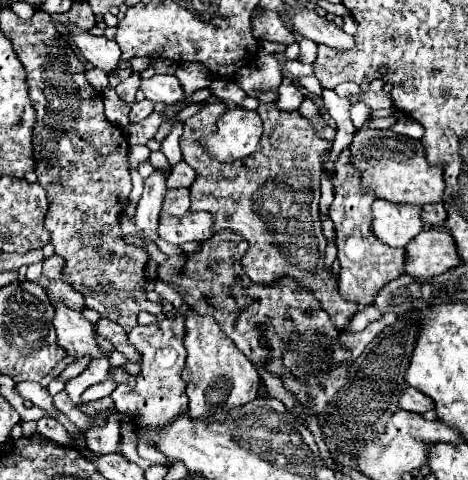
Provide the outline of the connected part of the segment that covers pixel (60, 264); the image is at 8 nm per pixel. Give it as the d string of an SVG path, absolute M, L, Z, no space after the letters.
M52 255L50 259L44 261L44 269L42 269L44 277L62 279L62 271L64 271L64 259L60 255Z

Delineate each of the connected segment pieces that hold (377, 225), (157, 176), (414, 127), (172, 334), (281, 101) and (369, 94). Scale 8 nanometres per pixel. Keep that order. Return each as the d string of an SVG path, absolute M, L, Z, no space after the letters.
M390 201L372 203L372 233L388 247L404 247L422 231L420 205L398 205Z
M154 171L148 179L144 179L144 191L136 207L134 223L136 227L142 229L144 237L148 237L150 241L156 241L158 237L158 217L160 217L164 193L166 193L166 175Z
M400 117L390 129L392 129L394 133L398 133L398 135L408 135L408 137L412 137L412 139L420 139L420 137L424 135L422 125L416 123L416 121L410 119L410 117Z
M184 315L180 317L166 317L162 321L150 323L150 325L138 325L128 333L130 343L142 353L142 373L136 377L136 385L130 391L126 385L118 385L112 391L112 399L118 411L130 413L136 417L136 423L140 425L140 445L138 455L142 459L148 459L152 463L164 463L166 457L154 447L156 433L174 421L188 405L186 399L186 381L182 379L182 369L186 361L186 349L184 349Z
M281 84L278 87L276 105L280 110L293 111L300 107L304 100L303 94L293 84Z
M366 91L366 93L360 93L358 99L362 99L370 109L392 109L392 99L388 93L384 91Z

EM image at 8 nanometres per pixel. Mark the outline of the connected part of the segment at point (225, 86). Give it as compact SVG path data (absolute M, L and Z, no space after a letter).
M212 79L210 83L210 91L222 99L222 101L232 101L232 103L242 103L242 99L246 99L246 93L234 83L234 81L226 81L226 79Z

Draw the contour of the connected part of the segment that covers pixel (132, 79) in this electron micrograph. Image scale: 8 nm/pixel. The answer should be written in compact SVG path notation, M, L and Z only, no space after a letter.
M134 71L130 77L121 82L116 88L119 96L135 96L141 81L140 72Z

